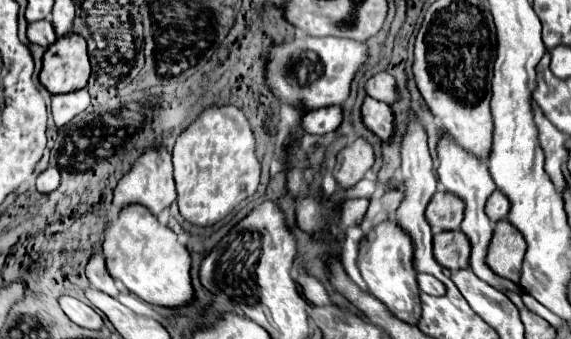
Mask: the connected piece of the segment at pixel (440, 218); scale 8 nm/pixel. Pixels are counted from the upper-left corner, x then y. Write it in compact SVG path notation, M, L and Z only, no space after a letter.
M436 192L426 208L426 220L436 230L458 230L464 218L464 202L448 192Z

